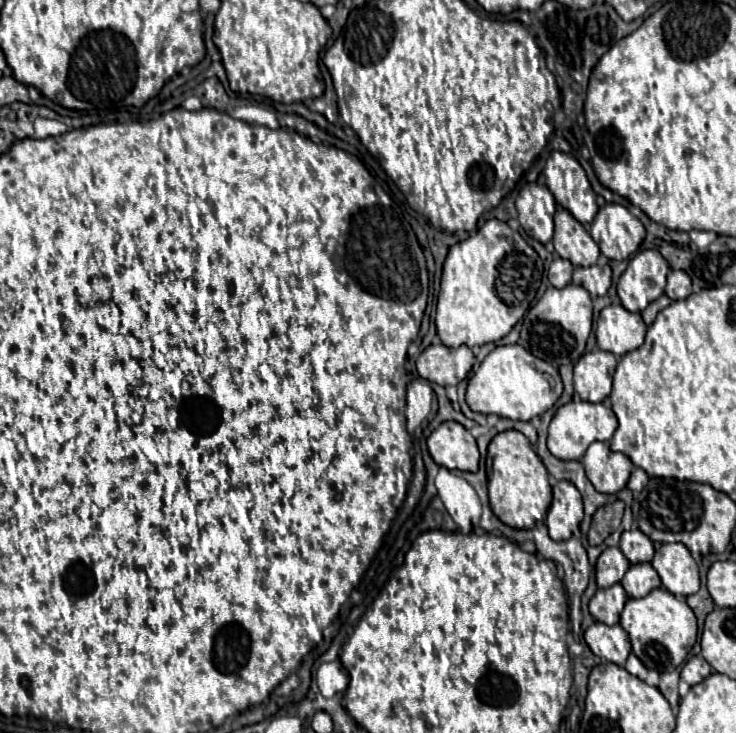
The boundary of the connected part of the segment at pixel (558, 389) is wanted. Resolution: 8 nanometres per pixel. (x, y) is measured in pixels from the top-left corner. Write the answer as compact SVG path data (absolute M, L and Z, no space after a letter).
M519 344L497 346L481 362L479 370L469 378L467 386L467 404L471 410L481 414L497 414L511 420L531 420L547 412L563 392L559 372L535 358Z

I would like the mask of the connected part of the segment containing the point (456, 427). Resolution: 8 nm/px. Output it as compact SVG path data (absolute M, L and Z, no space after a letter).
M443 422L439 428L435 428L427 438L427 446L439 466L467 472L477 472L479 468L481 456L477 442L459 422Z

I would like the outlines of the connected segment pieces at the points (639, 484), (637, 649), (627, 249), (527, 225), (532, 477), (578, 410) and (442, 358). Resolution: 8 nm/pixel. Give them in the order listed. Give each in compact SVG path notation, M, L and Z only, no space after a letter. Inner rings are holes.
M635 468L635 470L631 472L631 478L629 478L627 486L629 486L631 490L643 490L643 486L645 486L647 482L649 482L647 472L645 472L645 470L641 470L641 468Z
M663 588L651 590L643 598L629 598L625 610L621 612L623 630L631 638L633 654L651 670L671 672L689 654L697 640L697 618L685 600L673 596Z
M605 204L591 222L591 238L597 242L603 256L609 260L625 260L639 250L645 228L621 204Z
M525 184L519 190L515 206L523 230L531 238L547 244L553 238L553 214L555 214L555 198L547 190L547 186Z
M519 430L499 432L491 440L487 454L493 460L489 474L489 502L493 514L507 526L533 528L535 522L545 518L551 504L549 474L541 458L535 454L531 442Z
M574 394L571 402L559 406L559 410L555 412L551 424L549 424L549 440L547 446L551 450L553 456L563 458L563 460L579 460L587 446L595 440L611 440L613 432L617 428L617 418L613 414L611 408L607 408L605 404L593 404L593 402L583 402L578 394Z
M429 346L417 358L417 374L439 386L457 386L473 368L473 352L467 346Z

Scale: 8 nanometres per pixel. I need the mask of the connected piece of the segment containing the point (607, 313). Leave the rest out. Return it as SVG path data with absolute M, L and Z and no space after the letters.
M611 304L601 310L597 322L597 344L601 350L613 352L617 358L637 350L643 344L647 326L637 312L623 310L621 304Z

